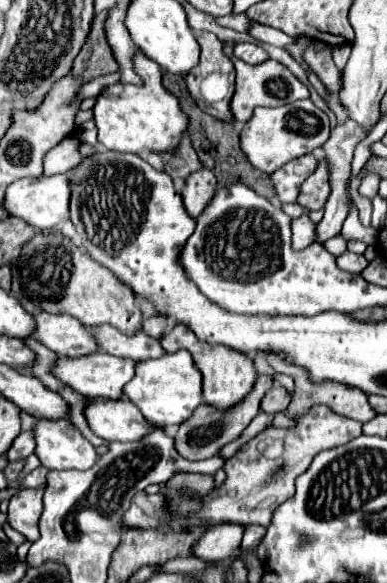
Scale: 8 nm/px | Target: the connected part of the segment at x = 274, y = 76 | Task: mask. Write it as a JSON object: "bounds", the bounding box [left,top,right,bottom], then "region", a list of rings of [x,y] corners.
{"bounds":[224,43,309,123],"region":[[[226,43],[224,51],[231,57],[235,71],[237,71],[237,89],[235,89],[235,95],[233,95],[233,101],[231,101],[231,111],[235,113],[235,121],[239,121],[239,123],[249,121],[251,115],[253,115],[253,109],[259,107],[259,105],[261,107],[279,107],[279,105],[293,103],[297,99],[309,97],[309,89],[285,65],[281,65],[279,61],[271,61],[271,59],[265,61],[265,63],[259,63],[259,65],[243,63],[243,61],[233,57],[234,44]]]}

